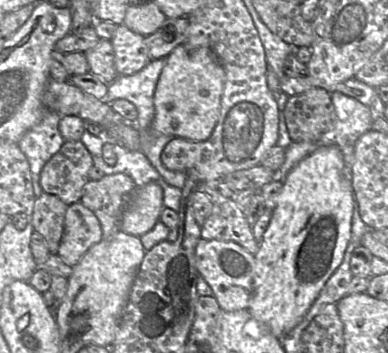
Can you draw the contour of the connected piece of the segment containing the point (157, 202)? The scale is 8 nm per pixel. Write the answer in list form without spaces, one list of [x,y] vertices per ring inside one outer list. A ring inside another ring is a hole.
[[[150,182],[137,188],[124,209],[120,231],[141,237],[159,221],[163,208],[161,186]]]

